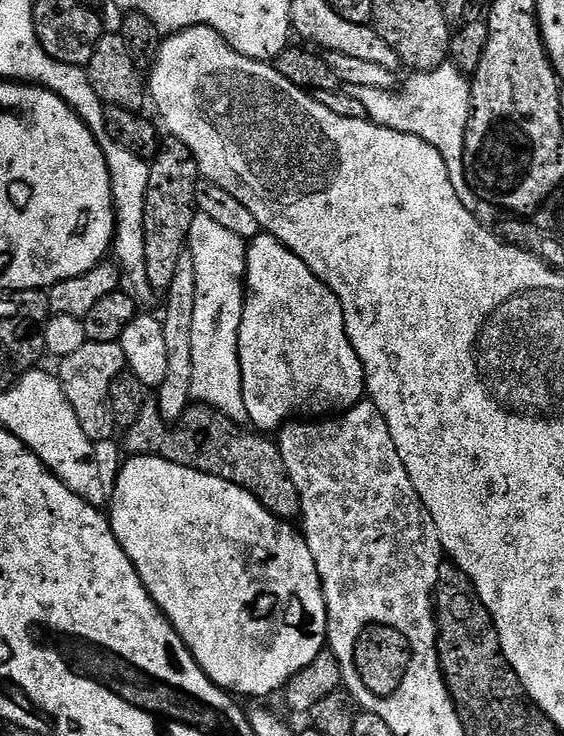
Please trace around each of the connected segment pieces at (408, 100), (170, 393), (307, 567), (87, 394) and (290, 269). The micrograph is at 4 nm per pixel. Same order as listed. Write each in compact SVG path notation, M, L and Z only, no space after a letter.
M445 62L429 72L412 72L409 80L395 90L374 90L367 86L343 85L343 92L350 94L366 109L366 117L373 124L398 130L422 138L446 162L454 190L463 193L466 188L464 175L464 135L468 129L468 112L472 109L472 85L469 77L455 64Z
M184 255L178 262L174 282L166 290L168 301L164 304L162 323L166 334L167 369L166 378L154 392L154 403L162 418L175 422L184 417L184 411L193 403L192 379L194 378L194 350L190 346L190 330L194 330L194 293L198 291L198 281L194 278L194 262Z
M132 456L121 466L120 473L116 476L116 485L111 485L111 508L112 532L118 538L122 550L126 550L134 570L138 570L138 578L142 578L150 598L154 598L154 602L160 607L164 617L172 623L182 642L186 642L200 669L225 692L237 697L279 693L288 680L294 678L298 670L302 670L302 666L310 666L310 662L314 662L314 658L318 658L318 654L325 651L328 639L328 611L324 584L318 578L318 566L314 566L314 554L310 554L310 546L303 531L296 529L295 532L289 521L281 520L270 510L266 510L266 506L262 506L260 499L250 494L250 490L217 476L164 460L161 456Z
M88 341L82 346L82 350L78 350L78 354L63 357L59 381L64 385L64 393L70 406L74 406L82 430L86 430L94 444L100 444L116 431L108 391L110 382L114 382L114 378L118 378L118 374L125 371L126 367L125 355L119 341Z
M267 234L254 237L248 244L248 275L238 350L246 414L251 427L265 434L275 433L297 418L328 418L346 413L365 399L364 367L346 334L344 311L338 298L298 254Z

